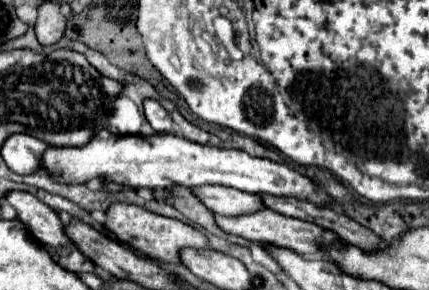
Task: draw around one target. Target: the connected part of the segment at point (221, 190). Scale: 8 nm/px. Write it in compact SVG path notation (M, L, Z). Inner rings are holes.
M202 186L202 188L192 188L192 194L212 212L218 212L222 216L238 216L246 212L256 212L262 208L262 202L256 194L244 194L236 188L226 188L226 186Z

